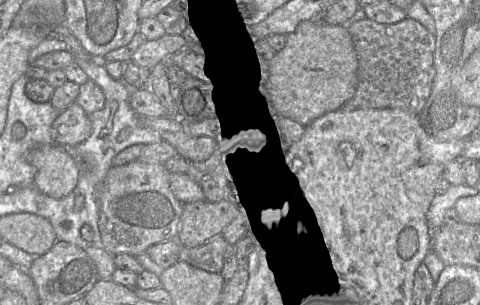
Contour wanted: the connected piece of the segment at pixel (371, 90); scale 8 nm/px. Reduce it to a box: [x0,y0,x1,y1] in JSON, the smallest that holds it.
[340,17,435,115]

